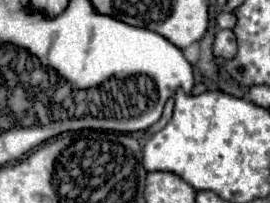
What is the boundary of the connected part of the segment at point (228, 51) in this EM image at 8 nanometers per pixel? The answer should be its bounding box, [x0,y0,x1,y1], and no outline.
[214,31,238,59]

